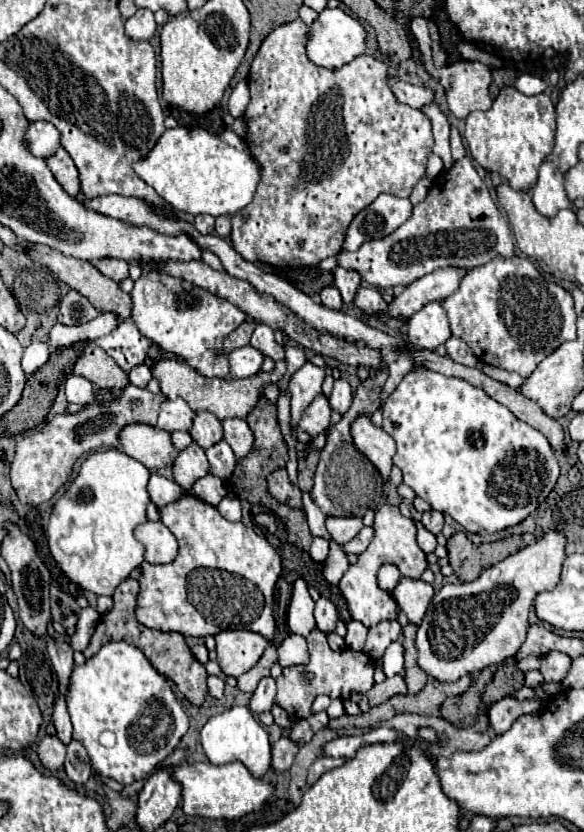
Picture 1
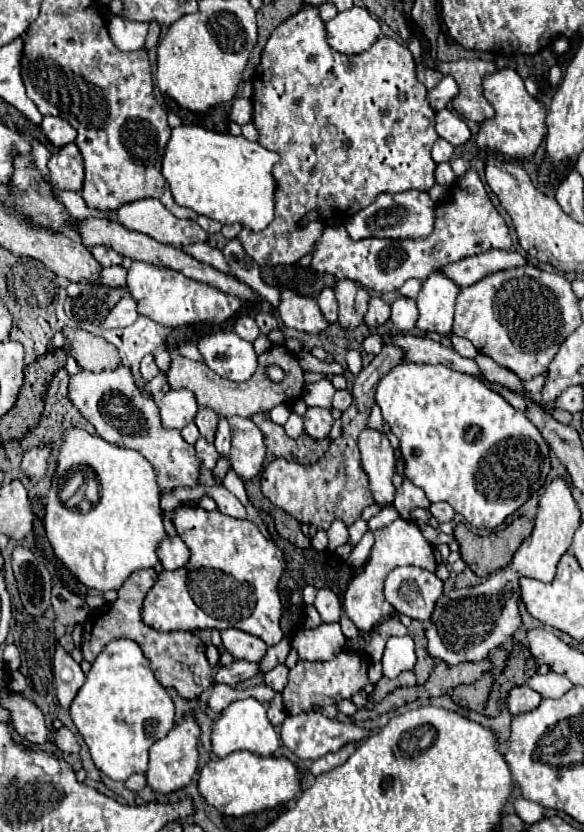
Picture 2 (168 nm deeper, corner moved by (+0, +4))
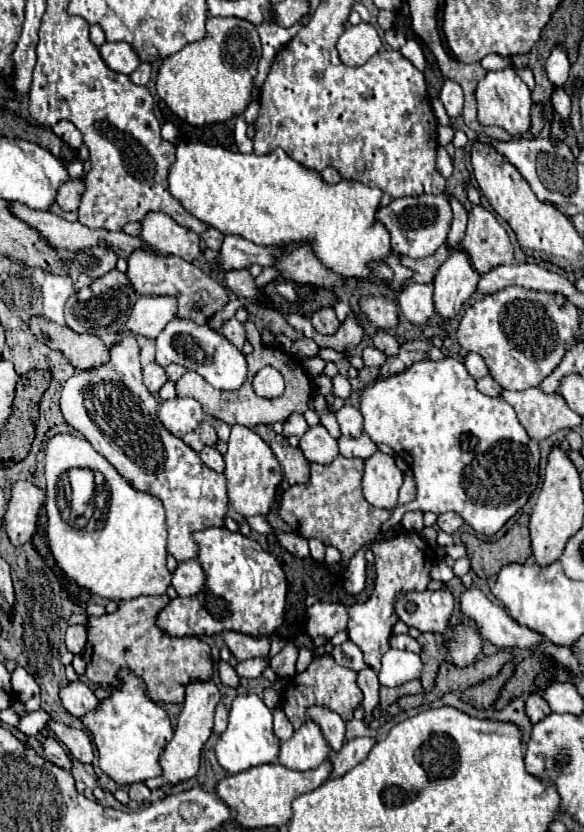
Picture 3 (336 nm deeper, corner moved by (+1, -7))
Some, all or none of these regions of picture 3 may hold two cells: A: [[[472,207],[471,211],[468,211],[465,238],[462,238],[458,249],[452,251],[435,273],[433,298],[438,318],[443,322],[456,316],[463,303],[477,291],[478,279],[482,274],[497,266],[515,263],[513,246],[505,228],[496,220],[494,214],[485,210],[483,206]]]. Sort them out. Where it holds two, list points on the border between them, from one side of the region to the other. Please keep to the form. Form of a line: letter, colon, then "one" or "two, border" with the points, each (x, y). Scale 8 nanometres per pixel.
A: two, border (458, 249), (461, 248), (468, 255), (472, 266), (481, 274)

